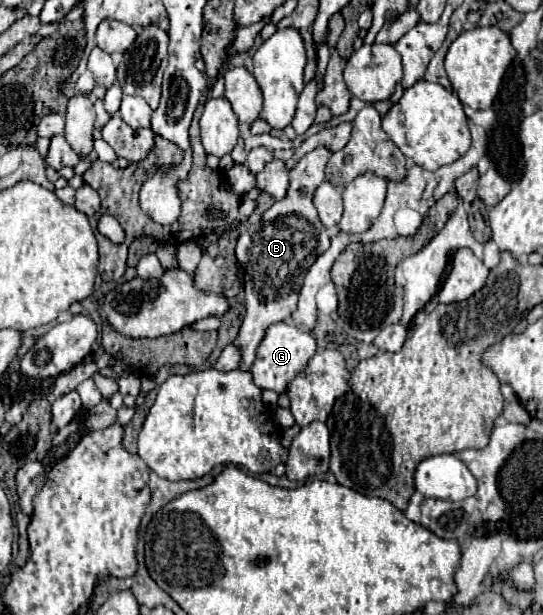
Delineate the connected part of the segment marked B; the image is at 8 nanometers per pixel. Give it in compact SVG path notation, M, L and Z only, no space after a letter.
M317 147L311 153L307 153L289 171L291 185L285 199L277 201L271 209L267 209L261 221L245 229L237 241L237 261L245 271L243 289L247 307L241 331L235 339L235 343L239 343L243 351L239 369L249 371L267 327L291 317L291 313L297 307L301 277L305 277L305 271L319 257L317 253L319 239L321 243L329 243L329 233L323 227L323 223L319 223L317 209L313 207L313 193L325 181L325 167L331 153L333 151L327 147Z

